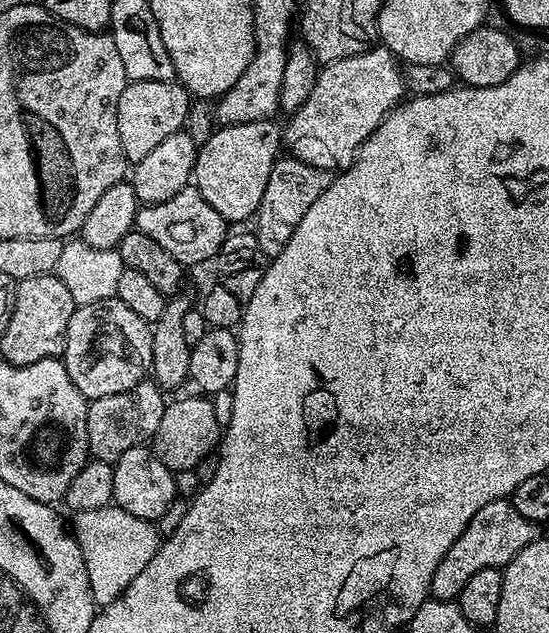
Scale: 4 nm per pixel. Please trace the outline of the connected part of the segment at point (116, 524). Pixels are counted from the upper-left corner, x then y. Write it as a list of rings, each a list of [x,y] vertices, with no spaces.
[[[114,505],[77,511],[73,518],[73,534],[79,542],[81,557],[85,557],[93,601],[96,608],[108,607],[121,597],[121,593],[125,593],[125,589],[129,589],[133,577],[153,561],[161,542],[158,526],[152,520],[133,517],[133,513],[125,513],[125,509]]]

